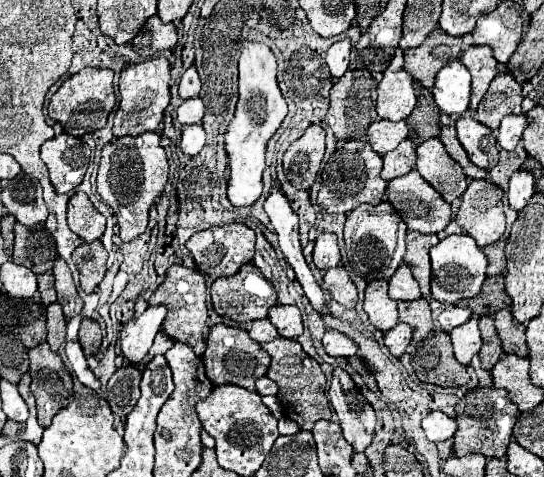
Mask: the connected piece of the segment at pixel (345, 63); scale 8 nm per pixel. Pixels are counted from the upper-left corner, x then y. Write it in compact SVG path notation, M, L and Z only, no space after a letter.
M341 39L329 47L325 61L331 71L331 77L335 77L335 79L343 77L343 73L349 67L349 55L351 55L351 41L349 39Z

